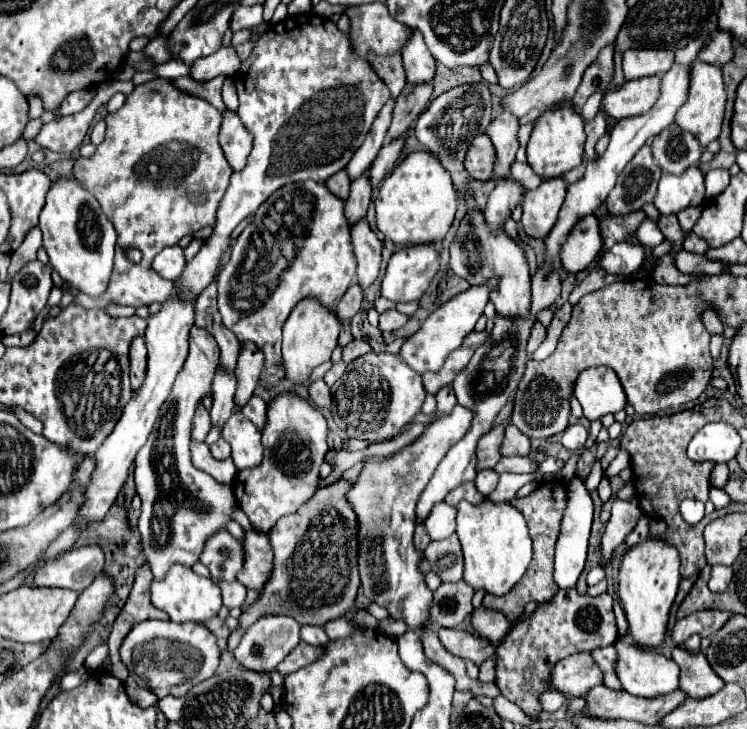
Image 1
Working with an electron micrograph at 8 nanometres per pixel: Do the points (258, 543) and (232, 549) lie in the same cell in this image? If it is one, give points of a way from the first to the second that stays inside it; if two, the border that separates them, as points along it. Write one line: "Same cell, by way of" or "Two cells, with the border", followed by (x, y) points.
Two cells, with the border (236, 581), (237, 576), (241, 573), (241, 570), (244, 570), (245, 565), (245, 549), (242, 541)

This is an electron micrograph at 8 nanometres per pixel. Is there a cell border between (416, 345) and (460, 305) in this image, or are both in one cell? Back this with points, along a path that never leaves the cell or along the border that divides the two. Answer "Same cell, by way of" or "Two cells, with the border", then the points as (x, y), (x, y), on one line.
Same cell, by way of (424, 337)

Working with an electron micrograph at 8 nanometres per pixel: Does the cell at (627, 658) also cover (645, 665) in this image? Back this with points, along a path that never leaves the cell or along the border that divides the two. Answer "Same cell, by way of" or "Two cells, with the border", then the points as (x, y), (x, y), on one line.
Same cell, by way of (635, 666)

